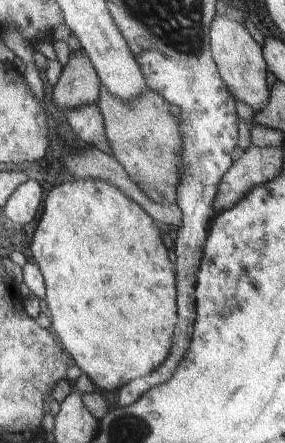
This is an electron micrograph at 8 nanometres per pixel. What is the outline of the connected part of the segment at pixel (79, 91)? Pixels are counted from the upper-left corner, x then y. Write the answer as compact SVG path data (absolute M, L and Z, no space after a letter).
M80 49L70 54L63 67L60 82L54 86L54 102L64 112L87 104L94 104L101 98L101 78L93 60Z

